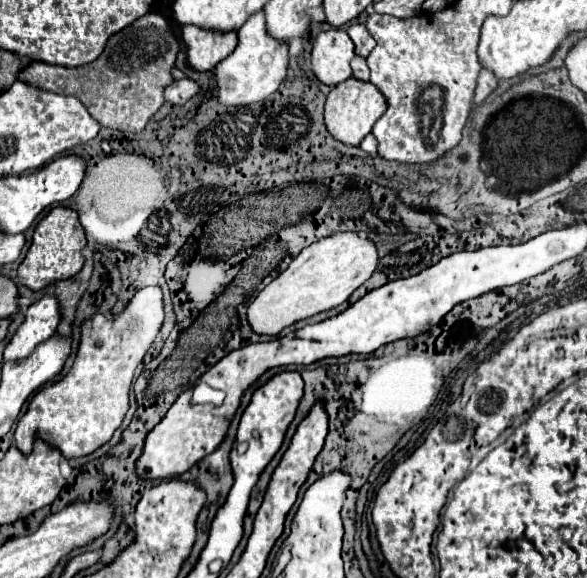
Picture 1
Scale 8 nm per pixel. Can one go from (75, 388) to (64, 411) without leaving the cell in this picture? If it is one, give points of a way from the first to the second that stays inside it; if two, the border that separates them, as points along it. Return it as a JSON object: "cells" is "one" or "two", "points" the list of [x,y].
{"cells":"one","points":[[75,403]]}

